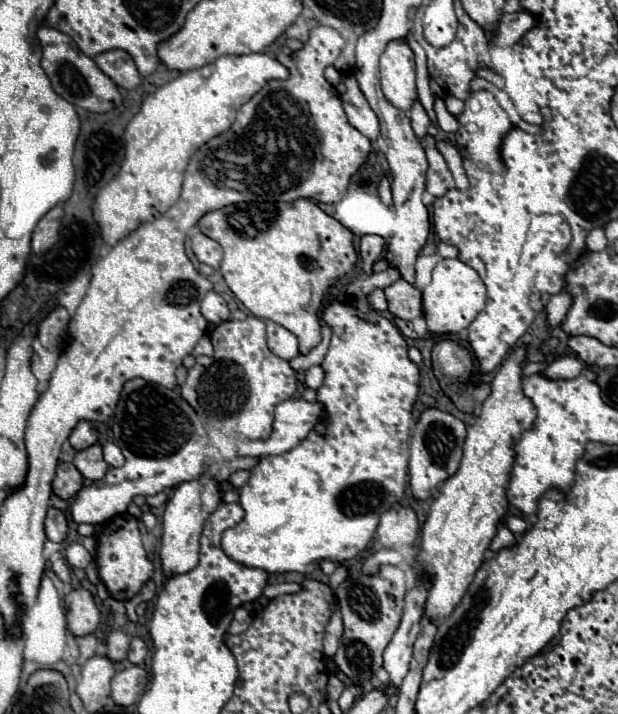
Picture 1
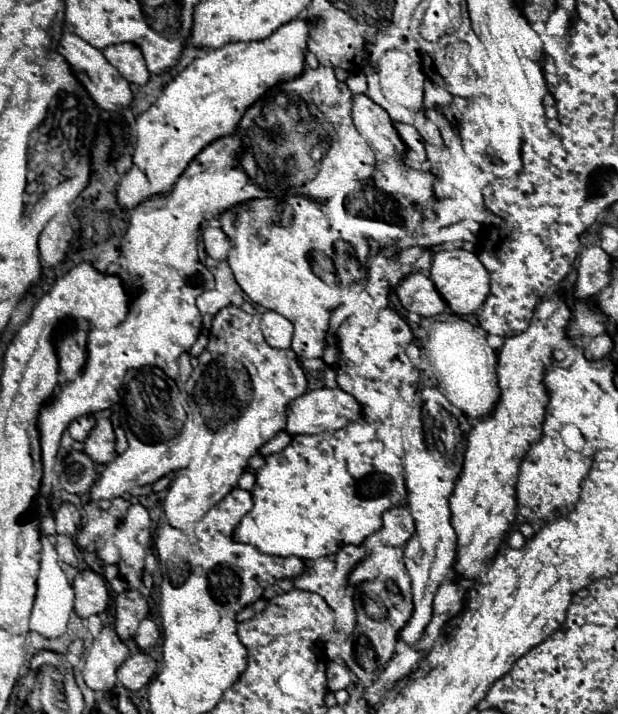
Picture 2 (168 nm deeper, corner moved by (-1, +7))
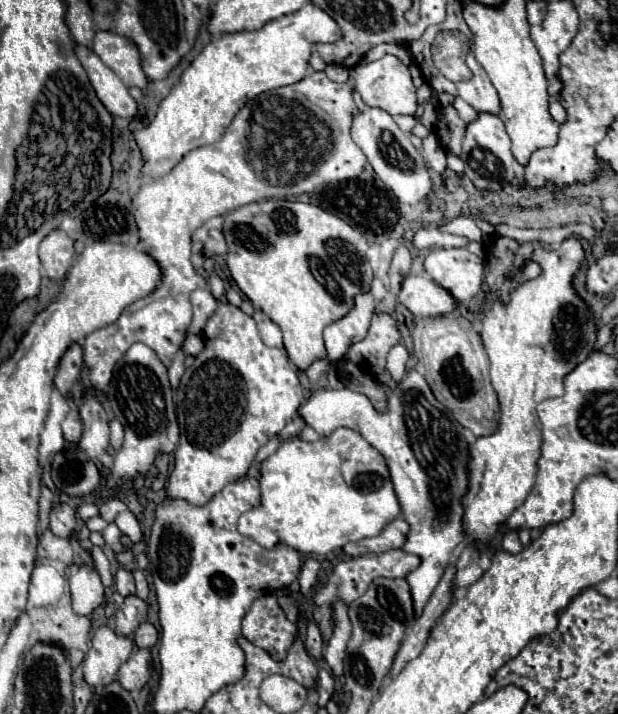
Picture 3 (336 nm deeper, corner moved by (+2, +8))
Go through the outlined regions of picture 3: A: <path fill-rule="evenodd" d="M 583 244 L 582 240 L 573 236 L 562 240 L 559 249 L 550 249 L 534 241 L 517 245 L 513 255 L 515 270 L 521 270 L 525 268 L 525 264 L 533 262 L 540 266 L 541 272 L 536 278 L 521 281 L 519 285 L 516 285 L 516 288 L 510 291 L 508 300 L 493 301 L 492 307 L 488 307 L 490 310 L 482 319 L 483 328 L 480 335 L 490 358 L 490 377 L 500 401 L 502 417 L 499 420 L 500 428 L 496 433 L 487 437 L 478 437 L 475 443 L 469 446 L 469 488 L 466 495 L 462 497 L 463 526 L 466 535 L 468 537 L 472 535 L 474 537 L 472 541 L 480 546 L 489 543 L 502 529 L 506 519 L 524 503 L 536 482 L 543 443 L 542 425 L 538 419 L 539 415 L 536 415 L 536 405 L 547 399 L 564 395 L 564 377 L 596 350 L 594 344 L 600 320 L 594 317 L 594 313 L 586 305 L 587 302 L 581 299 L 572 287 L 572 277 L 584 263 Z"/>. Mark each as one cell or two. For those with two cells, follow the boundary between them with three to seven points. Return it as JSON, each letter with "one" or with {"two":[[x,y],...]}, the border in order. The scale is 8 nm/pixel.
{"A":"one"}

